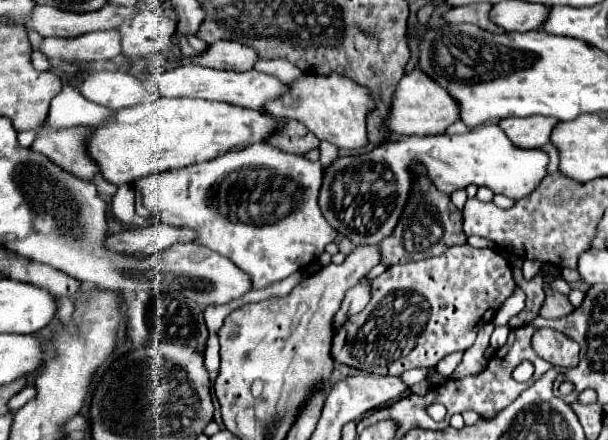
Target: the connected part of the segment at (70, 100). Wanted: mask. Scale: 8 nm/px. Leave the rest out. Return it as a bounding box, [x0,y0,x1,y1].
[43,79,115,127]

